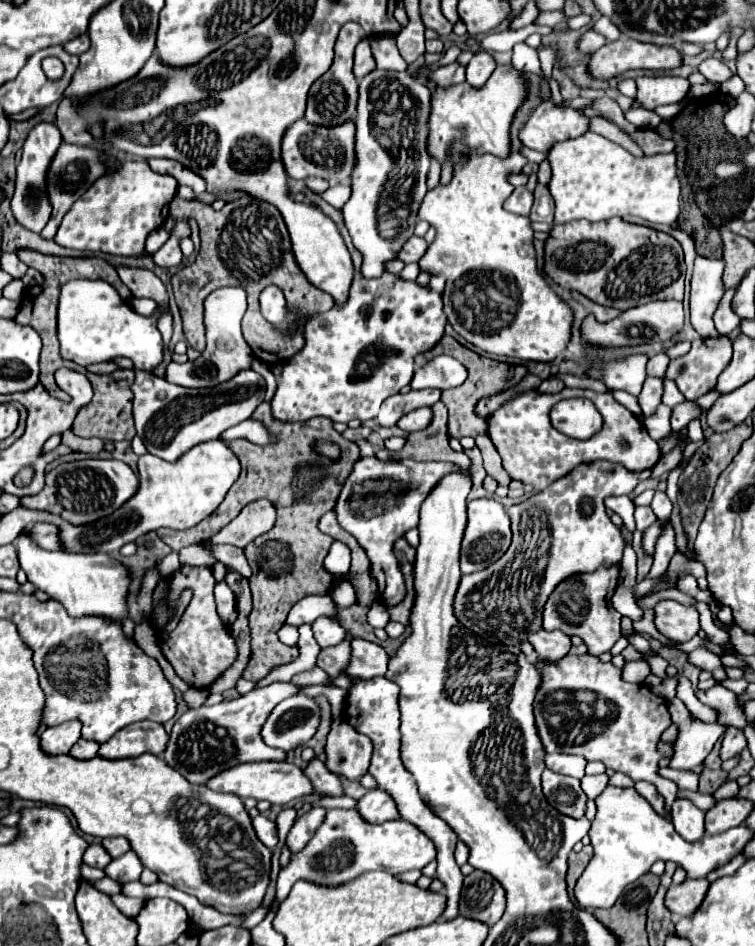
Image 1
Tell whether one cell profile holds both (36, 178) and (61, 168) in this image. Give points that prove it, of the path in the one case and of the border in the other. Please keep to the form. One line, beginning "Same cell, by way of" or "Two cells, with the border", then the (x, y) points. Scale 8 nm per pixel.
Two cells, with the border (52, 212), (53, 208), (47, 191), (48, 172), (54, 156), (63, 143)

